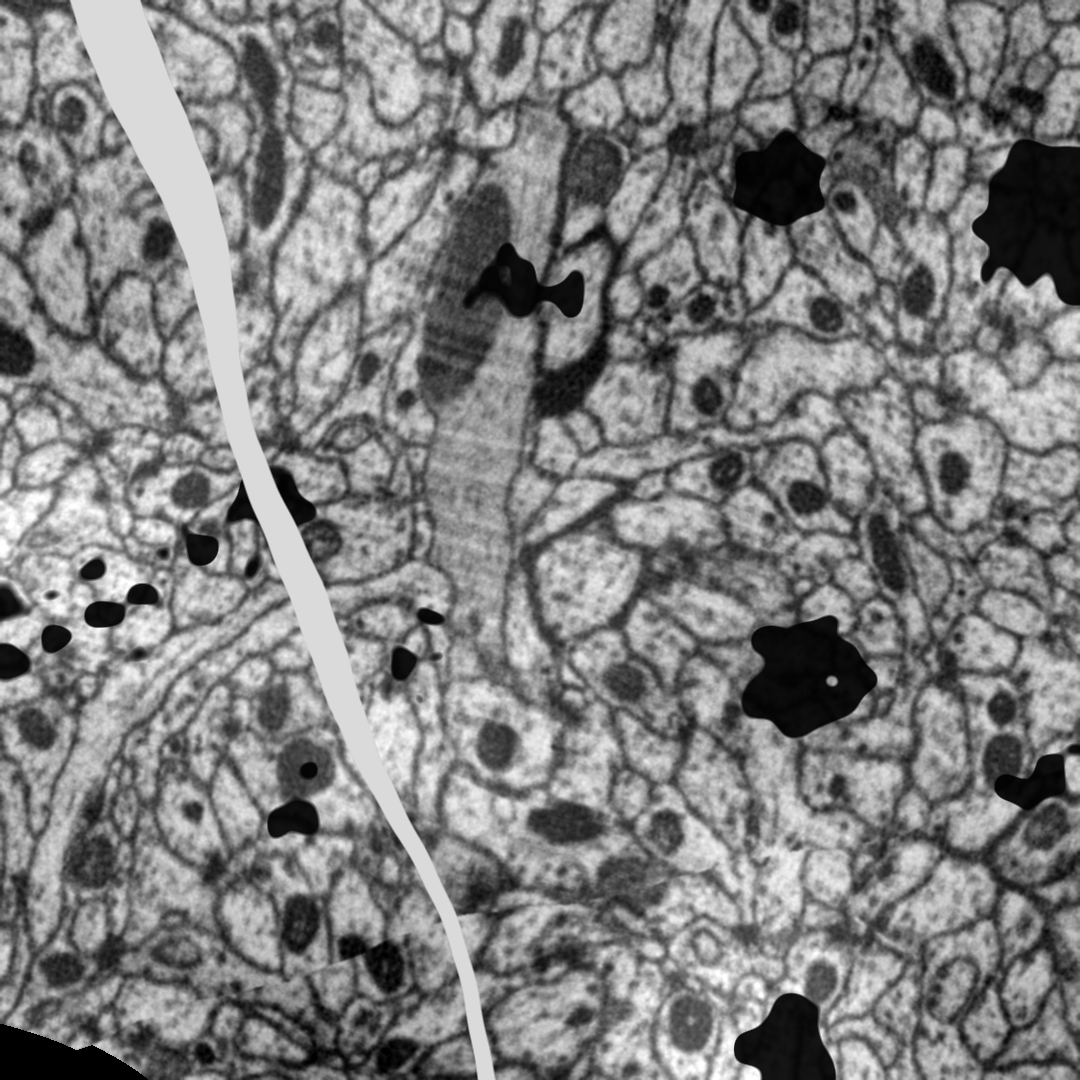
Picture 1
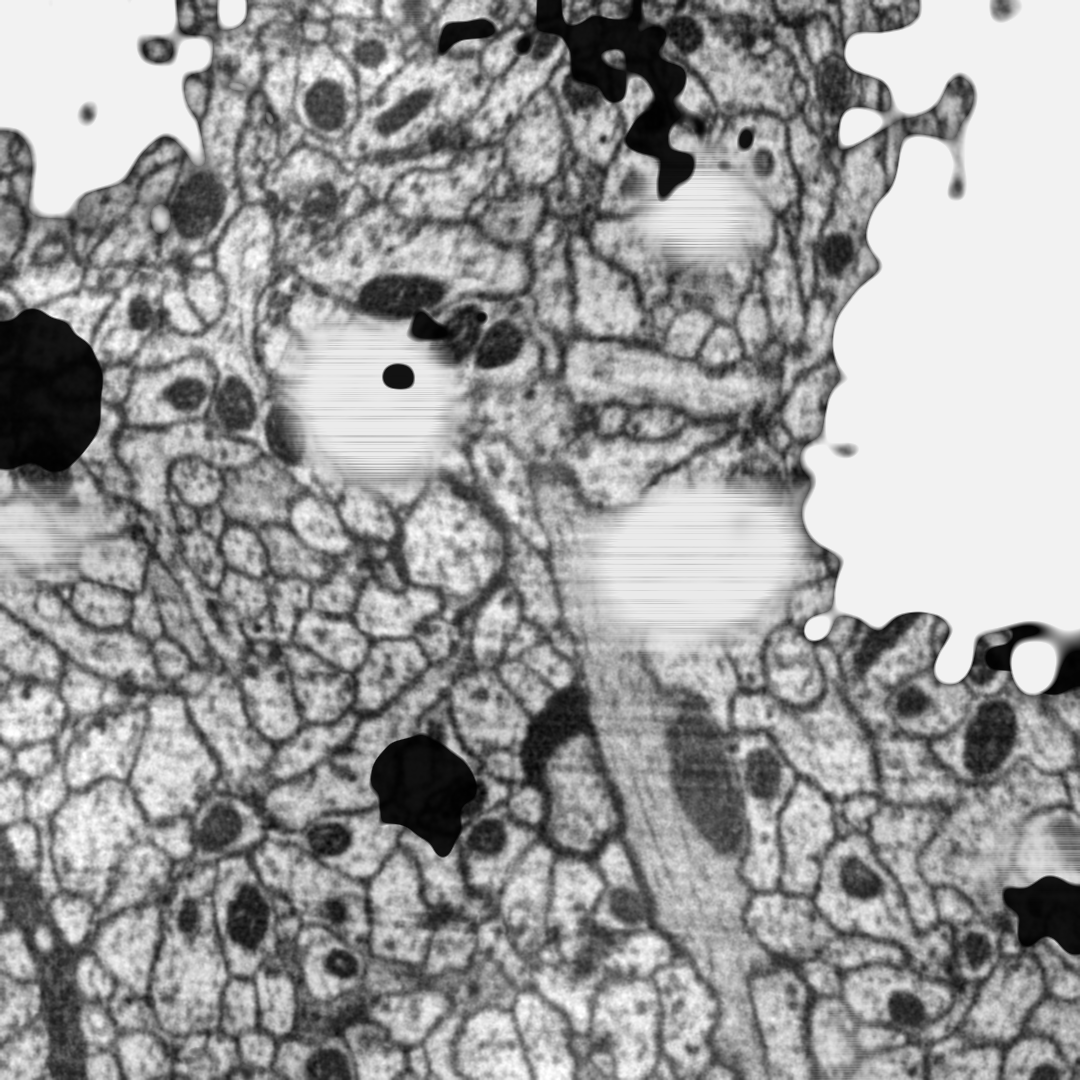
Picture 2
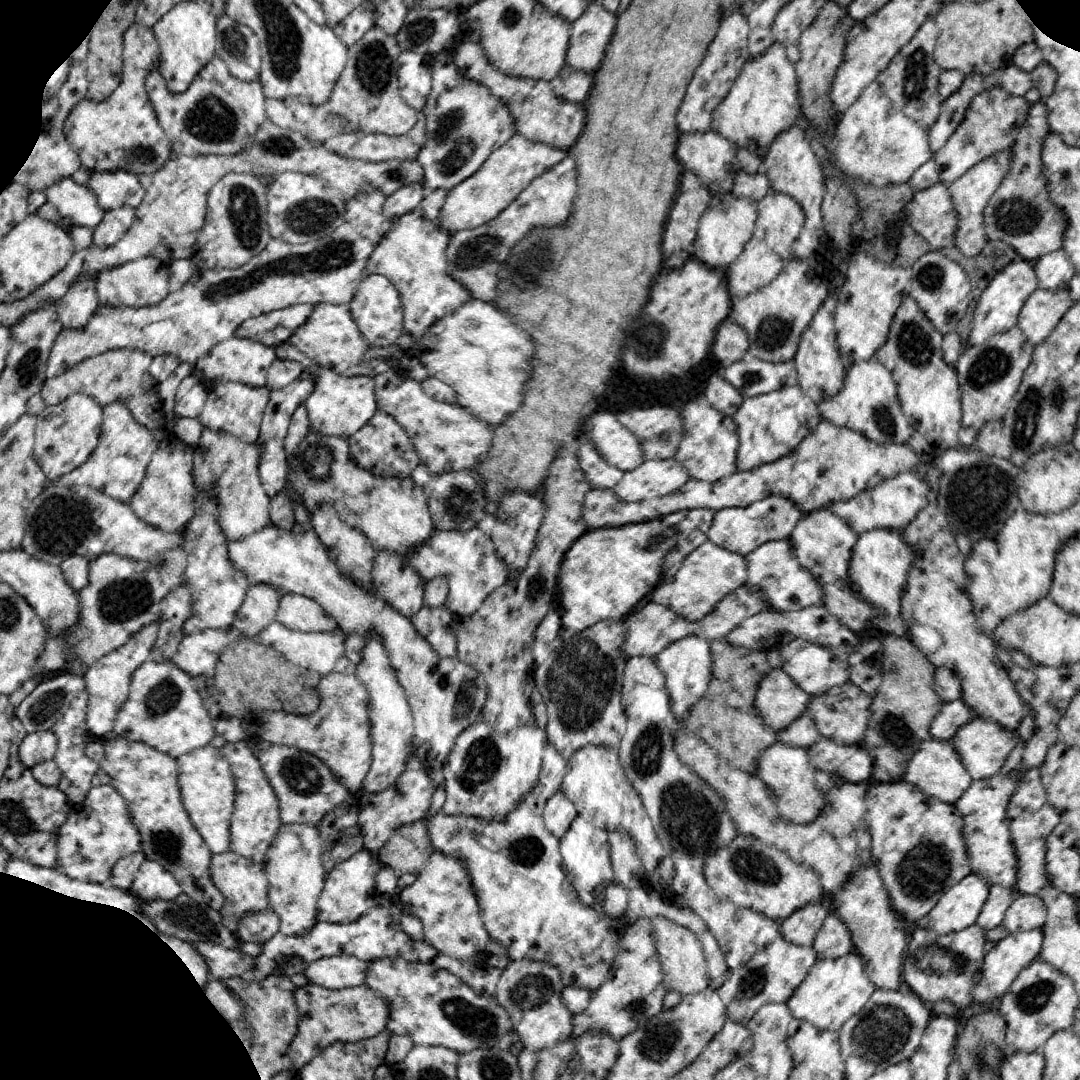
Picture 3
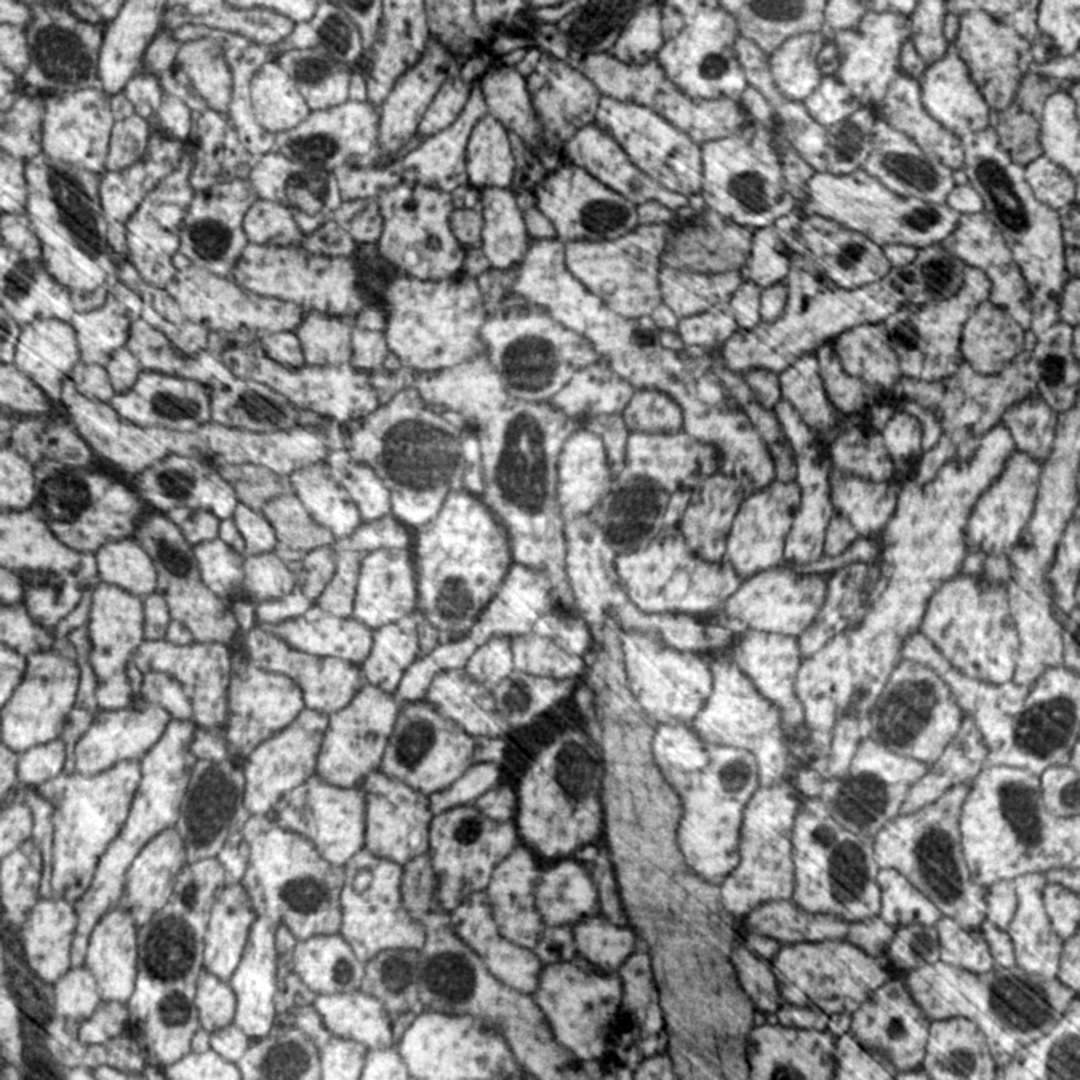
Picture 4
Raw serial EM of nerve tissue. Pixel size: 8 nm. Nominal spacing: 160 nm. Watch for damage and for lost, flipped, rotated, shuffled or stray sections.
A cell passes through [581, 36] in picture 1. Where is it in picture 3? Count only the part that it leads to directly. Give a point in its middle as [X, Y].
[727, 54]

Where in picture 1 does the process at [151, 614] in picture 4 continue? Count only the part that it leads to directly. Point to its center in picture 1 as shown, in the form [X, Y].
[960, 601]

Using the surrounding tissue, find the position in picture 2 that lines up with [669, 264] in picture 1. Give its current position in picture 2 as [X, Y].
[506, 837]

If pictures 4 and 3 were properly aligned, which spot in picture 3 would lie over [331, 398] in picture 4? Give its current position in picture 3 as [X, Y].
[616, 784]

